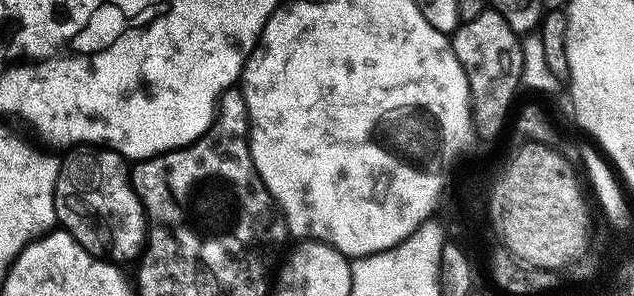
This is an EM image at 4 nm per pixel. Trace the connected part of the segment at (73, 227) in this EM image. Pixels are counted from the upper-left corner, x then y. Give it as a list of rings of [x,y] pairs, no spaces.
[[[81,147],[66,153],[69,154],[63,157],[61,170],[55,179],[53,202],[57,225],[64,232],[70,233],[91,256],[100,257],[102,261],[122,263],[121,261],[132,262],[140,258],[147,240],[147,218],[145,209],[142,208],[141,201],[138,200],[137,193],[129,182],[130,170],[127,168],[126,158],[107,148],[94,151],[89,147]]]

